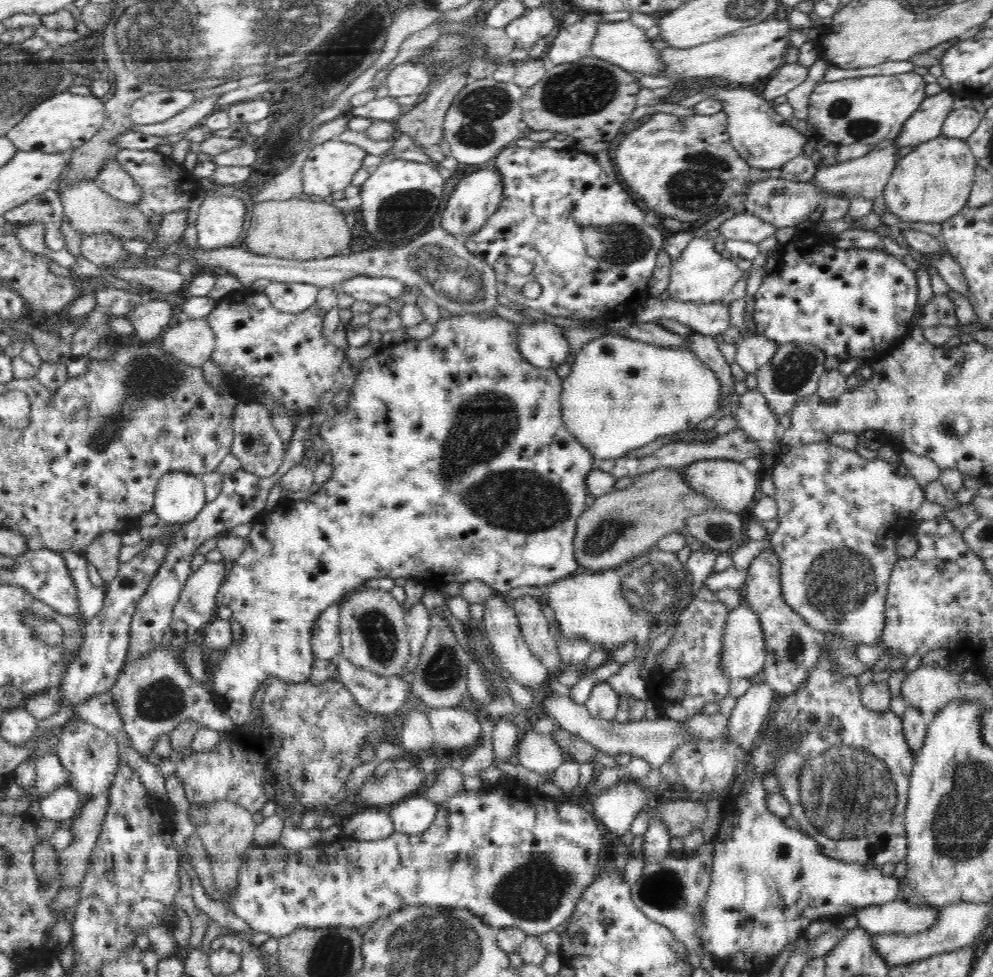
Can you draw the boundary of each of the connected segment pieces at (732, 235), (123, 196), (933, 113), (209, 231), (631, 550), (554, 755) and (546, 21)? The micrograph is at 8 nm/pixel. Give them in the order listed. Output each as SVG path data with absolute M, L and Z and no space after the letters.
M740 208L732 218L725 220L716 229L720 232L720 243L730 239L759 243L769 236L775 236L778 227Z
M118 156L104 164L102 172L95 176L94 181L102 190L110 193L110 196L122 202L134 204L141 199L141 188L121 166Z
M949 90L924 98L919 109L904 121L903 128L893 138L893 144L898 147L915 147L918 143L937 137L942 132L942 126L952 108L953 99L954 96Z
M204 195L196 218L197 246L202 250L230 247L244 226L246 204L234 195Z
M686 465L669 469L668 467L656 467L632 481L618 484L608 494L596 497L596 502L584 510L576 522L574 554L579 565L579 572L599 573L616 569L636 559L639 555L649 553L650 548L668 534L680 532L690 517L711 509L713 500L698 496L696 491L686 483L684 476L686 468Z
M534 726L530 727L517 743L519 764L541 776L552 776L560 763L566 759L566 754L562 752L560 745L554 741L550 733L537 732Z
M546 3L538 8L527 9L524 16L512 20L505 27L505 32L516 45L516 49L528 52L536 41L550 34L557 25L554 12Z

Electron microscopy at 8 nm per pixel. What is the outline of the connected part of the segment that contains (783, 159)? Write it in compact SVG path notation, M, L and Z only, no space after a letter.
M683 79L674 84L674 89L682 88L689 95L706 93L707 99L718 100L723 103L723 111L727 114L727 133L729 141L736 153L752 168L772 170L782 169L796 156L803 155L802 146L808 141L805 135L796 131L787 121L773 109L772 105L754 90L747 90L741 86L729 86L729 88L711 86L711 83L703 83L700 79Z

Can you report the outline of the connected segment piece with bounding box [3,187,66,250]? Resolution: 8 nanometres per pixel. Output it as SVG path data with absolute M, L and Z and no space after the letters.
M51 187L36 194L30 201L15 209L7 210L3 216L8 222L18 224L42 223L44 225L44 244L51 250L64 250L66 242L61 233L63 204L60 192Z

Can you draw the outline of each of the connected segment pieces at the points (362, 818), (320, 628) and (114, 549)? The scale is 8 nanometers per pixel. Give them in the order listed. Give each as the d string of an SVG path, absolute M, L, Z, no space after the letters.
M374 807L356 811L340 827L343 835L358 841L378 840L396 831L388 809Z
M338 604L329 606L315 620L315 629L312 630L312 653L318 660L336 660L342 656L339 628L340 607Z
M104 532L92 540L84 556L101 575L106 586L116 578L120 569L120 550L122 550L122 533Z

